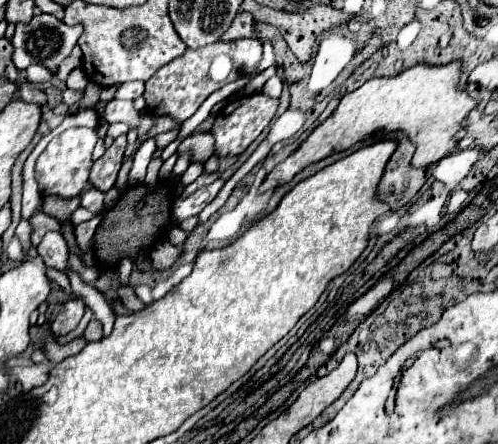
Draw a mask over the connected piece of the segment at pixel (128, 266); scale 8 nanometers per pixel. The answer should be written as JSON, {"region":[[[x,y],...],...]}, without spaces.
{"region":[[[123,258],[118,267],[119,279],[122,286],[128,286],[129,277],[134,269],[134,263],[129,258]]]}

